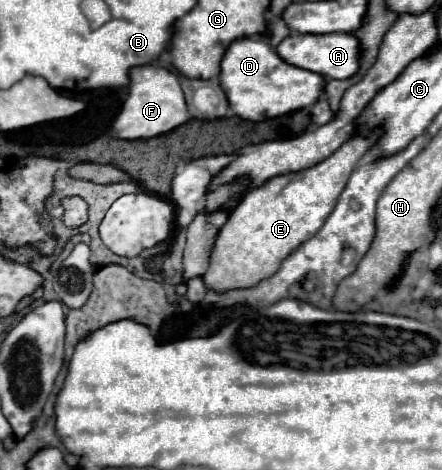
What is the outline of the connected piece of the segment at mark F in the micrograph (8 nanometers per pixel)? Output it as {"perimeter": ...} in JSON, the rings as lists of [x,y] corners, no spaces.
{"perimeter":[[[143,65],[143,67],[133,67],[129,71],[129,77],[131,77],[129,95],[121,107],[121,113],[117,115],[117,119],[113,123],[113,127],[119,129],[117,137],[121,137],[121,139],[149,139],[149,137],[169,133],[175,127],[183,125],[191,119],[183,89],[179,85],[179,77],[175,73],[171,73],[163,67]]]}

